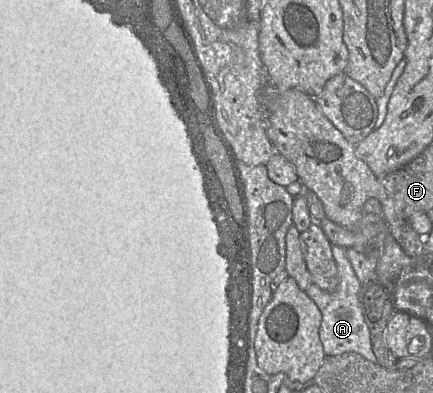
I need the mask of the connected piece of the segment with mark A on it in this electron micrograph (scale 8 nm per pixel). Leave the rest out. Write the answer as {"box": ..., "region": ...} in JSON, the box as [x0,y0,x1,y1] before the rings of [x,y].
{"box":[305,245,377,364],"region":[[[331,245],[331,247],[340,276],[340,285],[338,290],[334,293],[327,293],[320,289],[316,284],[311,284],[311,286],[305,291],[316,303],[322,313],[322,323],[319,334],[324,352],[326,357],[354,352],[360,354],[368,361],[377,364],[377,359],[372,351],[370,331],[365,323],[361,310],[361,283],[346,256],[345,249],[347,248],[342,248],[337,245]]]}

